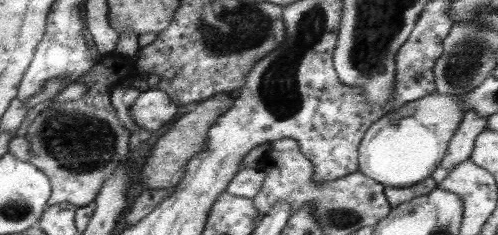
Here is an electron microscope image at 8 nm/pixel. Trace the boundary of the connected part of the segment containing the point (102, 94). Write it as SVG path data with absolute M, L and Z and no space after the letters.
M116 51L106 54L95 69L79 78L87 88L86 97L73 102L53 102L35 120L28 140L32 143L32 164L44 170L53 182L52 205L71 202L79 207L97 200L105 182L128 160L132 131L122 122L114 107L112 94L118 85L131 86L137 79L147 80L151 74L137 70L134 57Z

